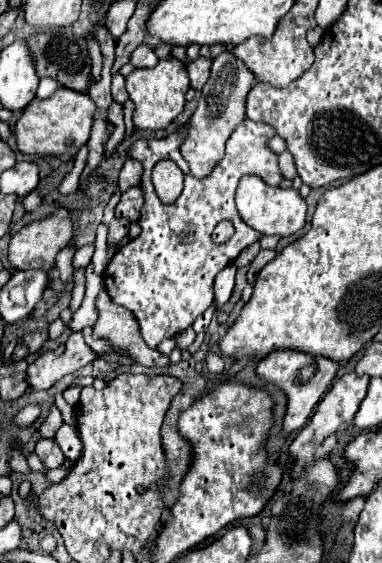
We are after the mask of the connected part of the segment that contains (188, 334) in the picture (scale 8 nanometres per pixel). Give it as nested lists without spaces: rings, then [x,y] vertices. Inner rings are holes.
[[[186,328],[184,332],[180,332],[180,334],[176,336],[176,342],[178,342],[178,348],[180,348],[180,350],[188,350],[188,348],[192,346],[194,338],[196,338],[196,332],[194,332],[192,328]]]

